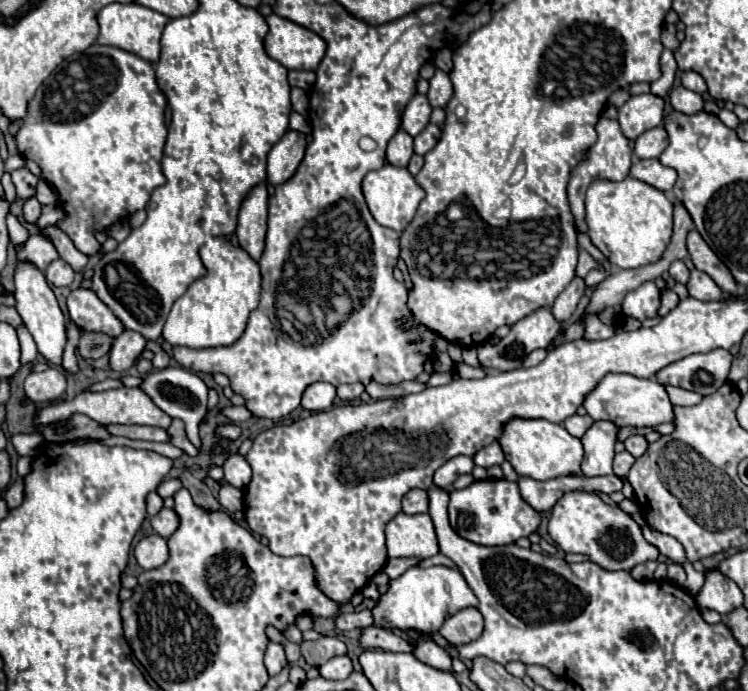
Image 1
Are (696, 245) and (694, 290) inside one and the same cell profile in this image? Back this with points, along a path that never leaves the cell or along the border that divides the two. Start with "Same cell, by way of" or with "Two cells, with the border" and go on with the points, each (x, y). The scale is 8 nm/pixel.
Two cells, with the border (695, 267), (708, 274), (722, 288), (726, 295)

